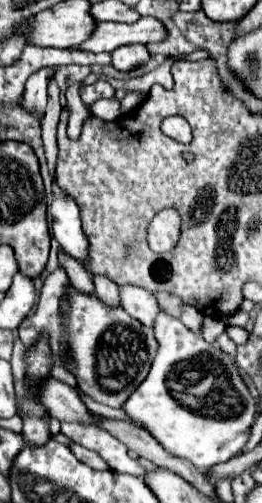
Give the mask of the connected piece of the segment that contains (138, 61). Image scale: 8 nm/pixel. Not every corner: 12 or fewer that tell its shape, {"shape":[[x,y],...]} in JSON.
{"shape":[[126,45],[112,53],[112,67],[132,71],[146,65],[146,45]]}

